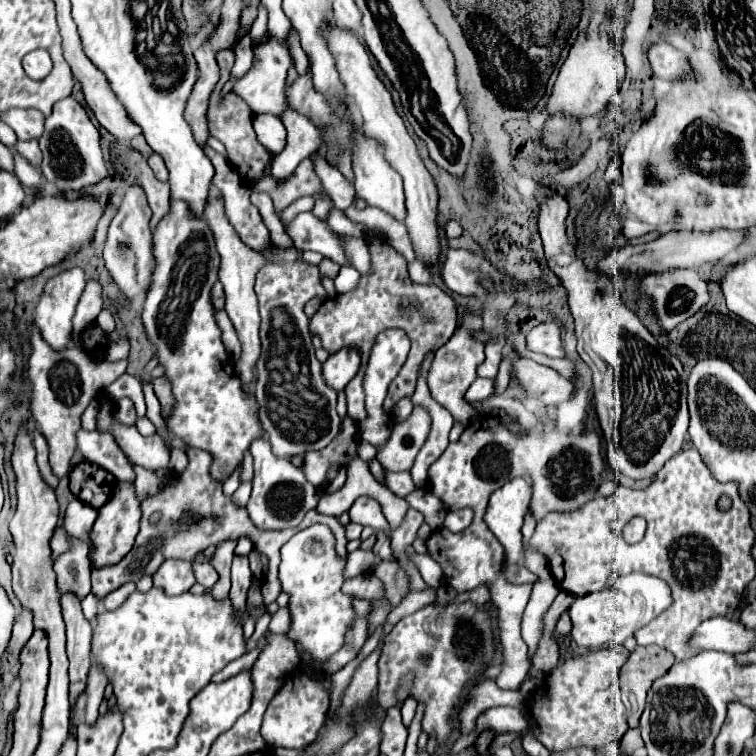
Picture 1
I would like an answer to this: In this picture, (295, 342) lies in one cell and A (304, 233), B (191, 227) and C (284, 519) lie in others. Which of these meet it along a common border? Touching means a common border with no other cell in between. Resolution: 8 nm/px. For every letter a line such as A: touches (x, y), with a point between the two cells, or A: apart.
A: touches (296, 249)
B: touches (258, 412)
C: touches (271, 449)

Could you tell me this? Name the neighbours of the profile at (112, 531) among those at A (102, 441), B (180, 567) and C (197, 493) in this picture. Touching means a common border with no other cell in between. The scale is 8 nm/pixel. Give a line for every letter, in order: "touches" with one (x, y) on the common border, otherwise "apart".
A: touches (125, 481)
B: apart
C: touches (133, 545)

